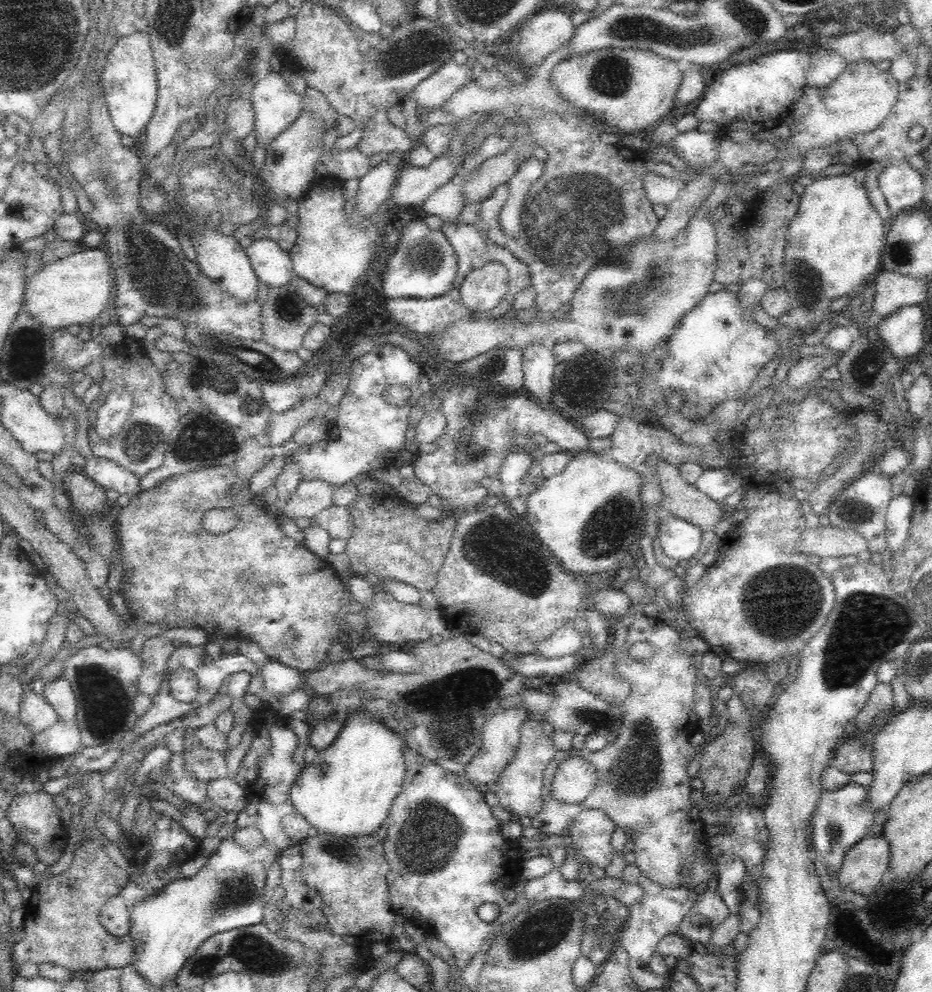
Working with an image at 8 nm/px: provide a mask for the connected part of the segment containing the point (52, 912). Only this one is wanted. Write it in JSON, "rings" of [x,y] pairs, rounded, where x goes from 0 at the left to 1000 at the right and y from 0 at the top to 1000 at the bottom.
{"rings":[[[88,847],[79,859],[77,873],[69,881],[43,885],[34,897],[34,905],[26,915],[26,944],[15,950],[17,978],[28,970],[56,970],[86,984],[112,976],[139,974],[146,964],[144,948],[139,944],[122,946],[107,931],[109,913],[127,903],[137,889],[139,881],[127,875],[105,849]]]}

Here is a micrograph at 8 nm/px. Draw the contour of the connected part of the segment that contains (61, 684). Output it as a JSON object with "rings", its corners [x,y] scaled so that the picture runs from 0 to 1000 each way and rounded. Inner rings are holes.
{"rings":[[[62,681],[62,685],[49,690],[47,702],[60,714],[64,726],[82,726],[82,714],[84,714],[82,698],[69,681]]]}

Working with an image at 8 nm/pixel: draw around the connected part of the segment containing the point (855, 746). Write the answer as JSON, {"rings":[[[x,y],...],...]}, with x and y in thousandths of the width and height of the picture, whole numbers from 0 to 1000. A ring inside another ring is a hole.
{"rings":[[[910,744],[903,752],[897,754],[893,772],[906,780],[921,780],[921,778],[936,778],[938,766],[933,752],[927,750],[923,744]]]}

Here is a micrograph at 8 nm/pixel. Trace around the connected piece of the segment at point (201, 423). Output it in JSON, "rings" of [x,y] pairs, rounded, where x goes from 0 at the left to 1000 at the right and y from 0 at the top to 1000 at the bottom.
{"rings":[[[180,377],[176,387],[178,387],[178,397],[191,407],[191,415],[195,417],[195,421],[193,421],[193,427],[182,438],[178,458],[176,458],[176,468],[172,472],[167,472],[165,476],[157,478],[155,482],[150,482],[152,496],[170,490],[172,486],[176,486],[180,482],[187,482],[189,478],[208,476],[208,474],[223,472],[223,470],[238,470],[238,466],[251,464],[255,460],[255,452],[260,450],[260,446],[268,442],[264,438],[264,433],[249,429],[249,427],[242,427],[232,417],[227,417],[217,407],[215,397],[210,395],[208,387],[204,387],[204,381]]]}

